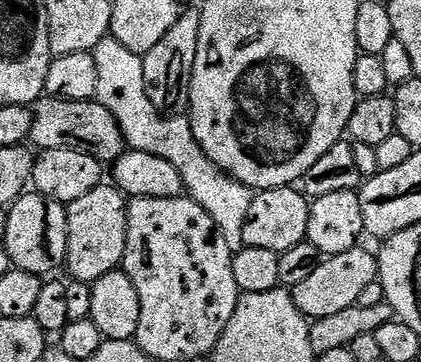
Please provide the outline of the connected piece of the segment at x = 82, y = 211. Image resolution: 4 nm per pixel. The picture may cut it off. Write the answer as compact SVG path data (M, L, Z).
M101 184L94 192L67 203L68 251L66 270L77 282L97 282L106 272L117 269L124 261L126 252L126 228L128 227L129 199L115 185Z

